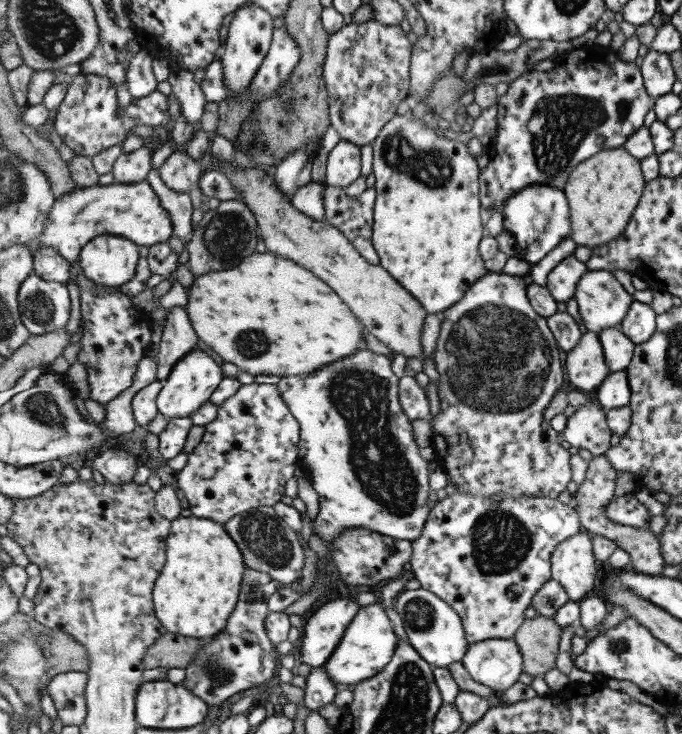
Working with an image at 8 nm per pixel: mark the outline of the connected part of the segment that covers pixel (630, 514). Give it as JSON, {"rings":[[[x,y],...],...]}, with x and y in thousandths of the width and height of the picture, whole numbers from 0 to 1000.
{"rings":[[[931,669],[899,676],[889,700],[896,711],[952,721],[952,695],[933,678]]]}

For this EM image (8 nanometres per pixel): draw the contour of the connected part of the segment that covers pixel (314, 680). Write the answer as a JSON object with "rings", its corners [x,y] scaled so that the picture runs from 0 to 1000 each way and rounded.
{"rings":[[[479,907],[456,910],[456,916],[449,925],[444,960],[456,971],[466,970],[474,962],[490,956],[497,940],[499,936],[482,921]]]}

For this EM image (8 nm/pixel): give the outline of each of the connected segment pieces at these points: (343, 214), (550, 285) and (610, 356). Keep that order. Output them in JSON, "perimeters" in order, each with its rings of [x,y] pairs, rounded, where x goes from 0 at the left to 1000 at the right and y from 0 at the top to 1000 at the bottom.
{"perimeters":[[[[477,251],[474,271],[477,271],[477,300],[485,304],[487,308],[504,315],[504,323],[522,337],[541,358],[557,361],[557,350],[548,338],[548,289],[553,256],[538,256],[526,270],[518,272],[518,270],[509,267],[507,256]]],[[[837,347],[805,373],[801,392],[817,411],[831,413],[833,409],[845,405],[852,379],[864,371],[859,357],[852,357]]],[[[911,447],[884,450],[880,454],[880,462],[886,471],[889,493],[899,508],[918,504],[928,495],[933,469]]]]}

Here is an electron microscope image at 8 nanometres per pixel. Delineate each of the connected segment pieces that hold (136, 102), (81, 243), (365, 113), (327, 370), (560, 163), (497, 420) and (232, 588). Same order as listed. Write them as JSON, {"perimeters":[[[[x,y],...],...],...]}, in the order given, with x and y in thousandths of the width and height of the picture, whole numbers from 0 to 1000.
{"perimeters":[[[[122,98],[101,113],[101,124],[79,163],[91,193],[97,193],[113,211],[139,213],[160,200],[177,198],[196,176],[242,172],[251,166],[248,129],[227,124],[213,134],[195,135],[186,147],[177,147],[169,134],[169,119],[157,104]]],[[[217,245],[198,251],[164,248],[161,252],[116,255],[87,268],[60,322],[40,332],[44,343],[84,341],[103,358],[117,356],[123,337],[157,317],[195,327],[202,335],[224,337],[255,322],[254,300]]],[[[544,25],[535,31],[509,33],[499,44],[488,46],[481,63],[475,87],[475,108],[482,127],[485,169],[500,184],[526,199],[547,198],[560,174],[582,155],[591,136],[601,136],[603,86],[607,60],[585,34],[565,34]]],[[[532,471],[518,484],[485,493],[459,510],[418,514],[406,523],[430,567],[440,575],[437,635],[469,676],[468,700],[456,713],[459,726],[487,741],[506,721],[528,719],[610,737],[632,703],[629,631],[617,621],[604,571],[591,559],[587,516],[573,501],[573,489]]],[[[852,64],[834,69],[827,78],[824,78],[808,95],[802,97],[777,97],[767,104],[757,106],[746,114],[745,123],[739,129],[730,135],[730,154],[729,154],[729,177],[726,184],[726,193],[720,193],[717,198],[718,218],[717,222],[705,233],[704,241],[704,266],[707,283],[714,292],[716,286],[726,283],[736,289],[738,279],[743,278],[743,271],[749,271],[749,266],[764,260],[770,255],[782,251],[795,251],[805,253],[815,253],[820,257],[827,257],[837,240],[837,234],[843,232],[843,226],[849,226],[852,221],[858,221],[861,215],[872,213],[890,203],[903,203],[916,199],[919,189],[928,184],[928,181],[946,169],[946,161],[952,155],[952,150],[962,144],[962,134],[955,132],[949,125],[944,104],[941,102],[940,91],[934,90],[930,83],[916,84],[911,83],[908,76],[896,74],[893,79],[893,71],[890,76],[881,79],[881,84],[875,87],[864,87],[861,84],[861,76],[858,71],[852,71]]],[[[732,369],[718,371],[714,377],[704,379],[704,381],[705,384],[699,383],[699,390],[694,390],[694,395],[688,401],[682,401],[682,406],[676,411],[670,411],[670,417],[664,417],[660,422],[650,425],[651,433],[647,439],[641,471],[633,484],[639,501],[648,514],[642,525],[647,557],[636,569],[628,568],[632,579],[635,579],[638,627],[652,634],[652,639],[658,644],[658,658],[670,662],[669,668],[676,669],[676,672],[708,674],[723,678],[726,683],[758,680],[767,674],[773,674],[773,677],[820,678],[820,673],[828,670],[834,657],[840,654],[840,640],[837,640],[837,629],[834,629],[837,620],[823,595],[823,590],[811,586],[798,567],[799,559],[808,550],[811,541],[823,531],[823,523],[828,518],[830,504],[826,504],[826,496],[820,496],[817,463],[814,463],[808,447],[802,444],[802,433],[782,421],[780,413],[774,406],[774,388],[768,386],[765,376],[745,376]]],[[[284,702],[260,706],[252,711],[252,726],[246,733],[245,768],[230,787],[224,805],[232,842],[248,862],[299,872],[318,866],[333,856],[336,841],[348,828],[362,774],[359,757],[350,741],[342,736],[328,713],[306,708],[306,706],[289,706]]]]}

